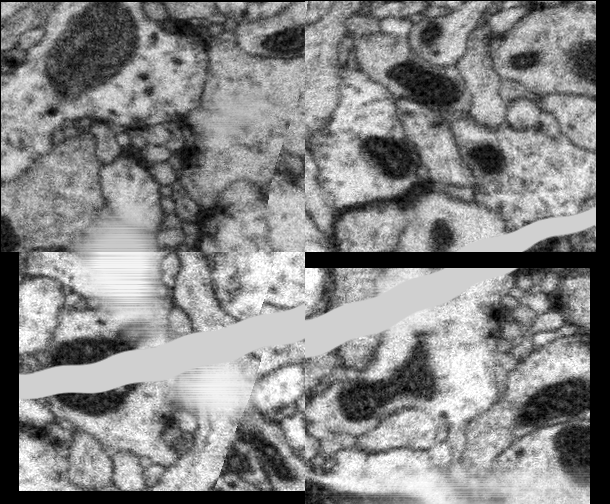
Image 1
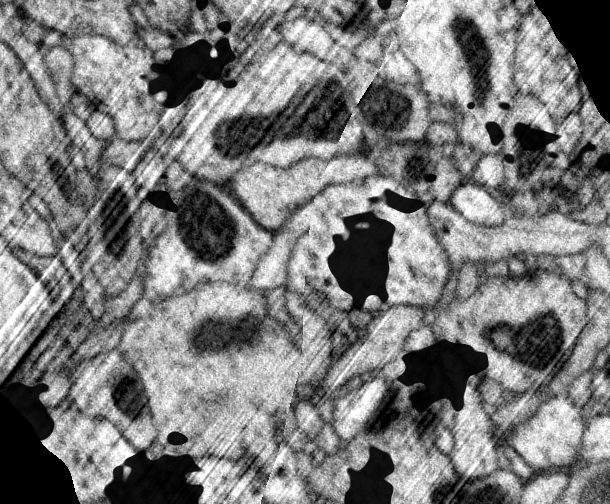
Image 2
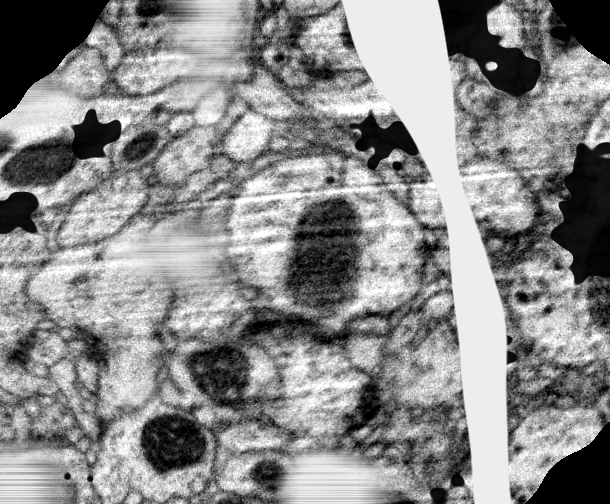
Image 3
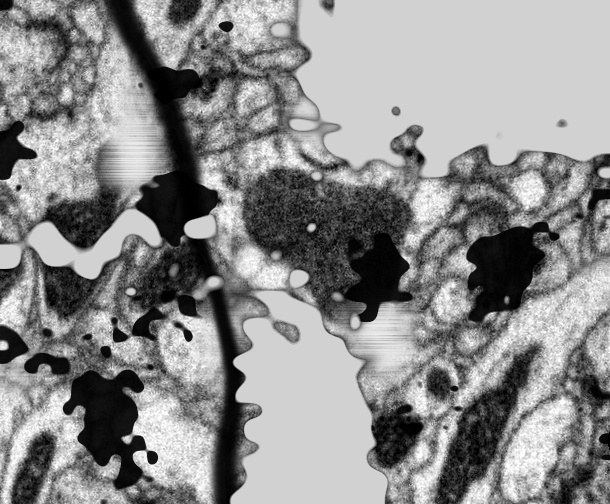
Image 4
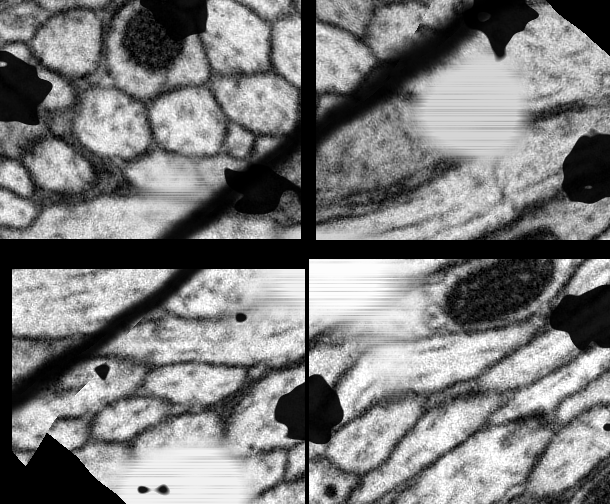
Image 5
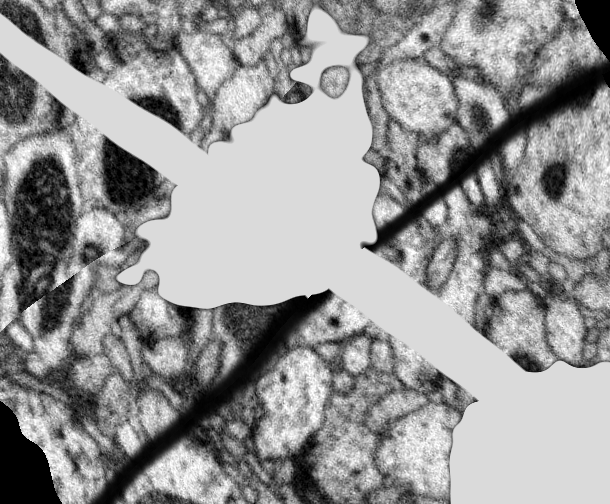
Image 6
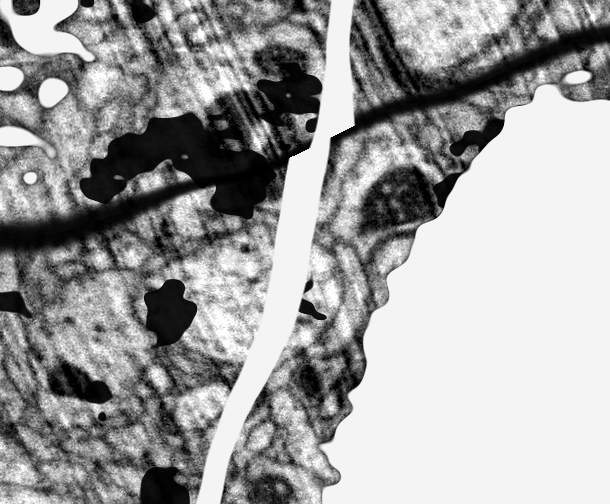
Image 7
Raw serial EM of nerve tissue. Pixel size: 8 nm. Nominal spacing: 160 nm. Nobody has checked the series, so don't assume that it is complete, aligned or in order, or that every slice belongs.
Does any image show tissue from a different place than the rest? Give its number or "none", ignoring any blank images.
5

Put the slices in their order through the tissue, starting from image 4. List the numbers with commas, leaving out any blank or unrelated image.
4, 6, 3, 1, 2, 7

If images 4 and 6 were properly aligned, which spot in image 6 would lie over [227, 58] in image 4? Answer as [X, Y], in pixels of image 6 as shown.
[421, 394]

